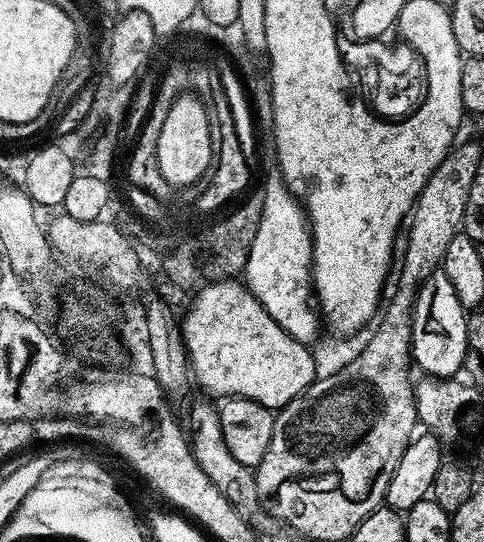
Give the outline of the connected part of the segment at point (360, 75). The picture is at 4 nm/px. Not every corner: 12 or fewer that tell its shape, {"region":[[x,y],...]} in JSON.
{"region":[[389,37],[333,49],[345,97],[401,125],[424,103],[430,67]]}

